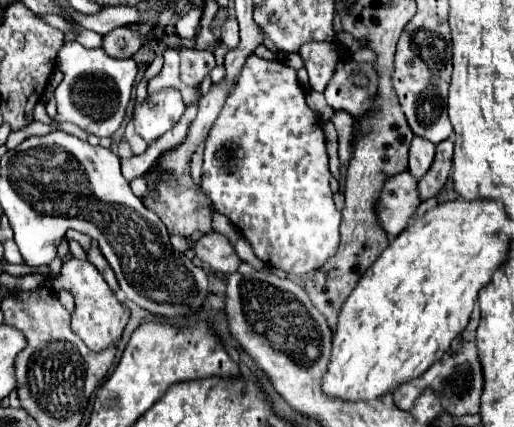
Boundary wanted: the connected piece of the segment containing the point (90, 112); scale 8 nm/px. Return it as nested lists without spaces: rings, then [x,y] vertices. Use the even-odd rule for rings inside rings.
[[[66,40],[58,52],[58,68],[64,72],[64,80],[58,84],[54,94],[58,102],[58,116],[54,122],[74,122],[88,134],[112,136],[126,114],[126,104],[138,74],[136,62],[132,58],[110,58],[100,48],[88,50],[76,40]]]

